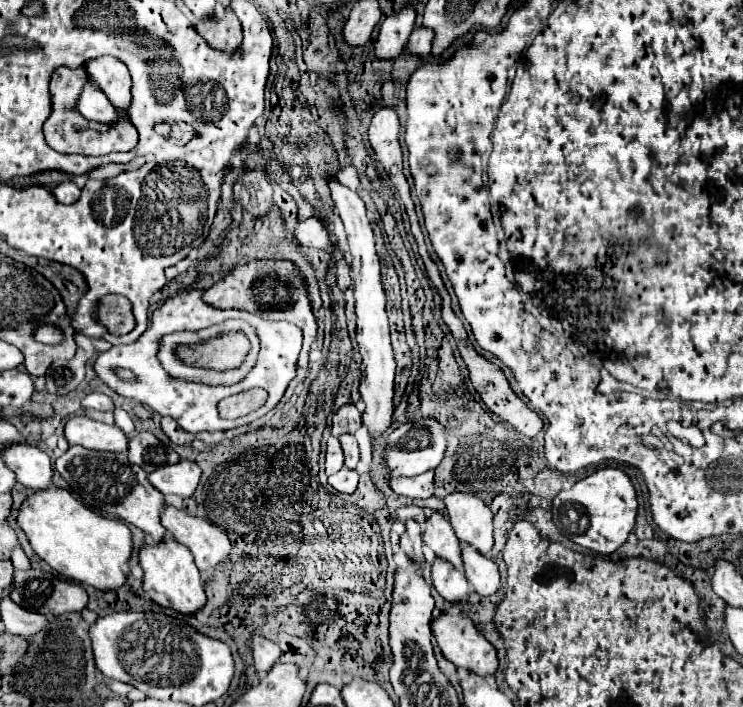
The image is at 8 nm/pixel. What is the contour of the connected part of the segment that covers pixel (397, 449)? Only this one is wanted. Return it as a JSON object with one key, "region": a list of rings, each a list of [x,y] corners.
{"region":[[[423,419],[419,425],[413,425],[413,421],[397,427],[391,435],[385,439],[383,459],[389,469],[391,477],[413,477],[419,473],[425,473],[429,469],[435,469],[439,461],[445,455],[445,433],[443,427],[433,419]]]}

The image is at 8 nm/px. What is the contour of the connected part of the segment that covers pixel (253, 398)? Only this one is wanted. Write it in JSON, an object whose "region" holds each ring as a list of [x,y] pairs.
{"region":[[[249,389],[249,391],[237,393],[237,395],[231,395],[223,401],[219,401],[217,409],[223,419],[237,419],[237,417],[243,417],[243,415],[259,409],[261,405],[265,405],[265,401],[267,401],[267,391]]]}

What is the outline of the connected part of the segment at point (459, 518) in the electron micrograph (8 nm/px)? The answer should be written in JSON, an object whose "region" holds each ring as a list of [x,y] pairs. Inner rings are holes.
{"region":[[[451,493],[443,501],[457,539],[475,547],[481,555],[487,555],[493,547],[493,515],[489,507],[469,493]]]}

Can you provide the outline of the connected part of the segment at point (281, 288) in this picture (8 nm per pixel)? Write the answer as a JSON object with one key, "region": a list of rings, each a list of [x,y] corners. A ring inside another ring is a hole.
{"region":[[[251,261],[243,267],[237,267],[233,273],[217,281],[211,289],[205,291],[203,301],[213,303],[219,309],[245,309],[263,315],[265,319],[285,319],[295,323],[303,331],[303,347],[301,357],[309,355],[309,347],[317,333],[317,323],[311,313],[311,305],[307,299],[307,289],[297,273],[295,265],[289,261]]]}

